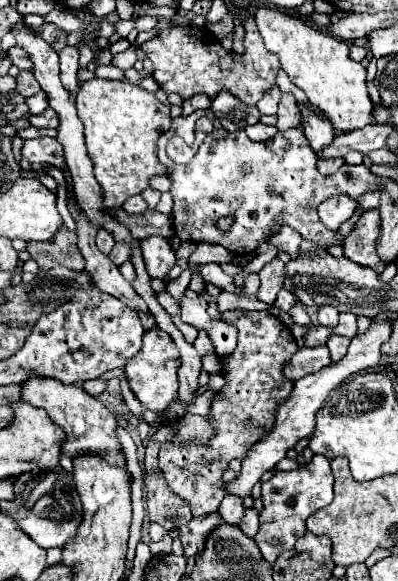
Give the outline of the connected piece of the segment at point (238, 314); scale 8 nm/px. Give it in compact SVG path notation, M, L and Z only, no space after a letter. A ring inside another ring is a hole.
M229 310L227 312L227 322L233 324L239 330L239 342L233 350L233 354L221 358L221 376L227 380L225 386L215 394L211 402L211 410L207 416L207 422L213 426L215 436L209 440L209 444L201 444L199 440L185 440L179 446L169 446L167 442L161 444L159 450L159 470L163 472L167 484L175 494L185 498L191 504L191 512L195 518L205 518L213 512L217 512L217 506L221 504L225 496L225 482L223 482L223 472L227 470L231 460L243 460L253 444L267 436L273 428L277 408L289 398L293 384L281 376L281 368L285 360L289 360L299 346L295 344L295 338L291 336L291 330L273 314L269 312L247 312L247 310Z

